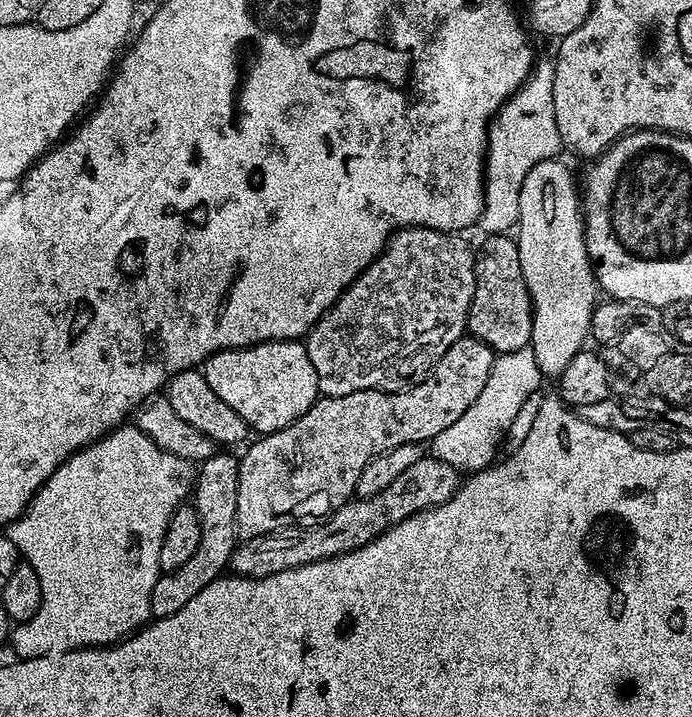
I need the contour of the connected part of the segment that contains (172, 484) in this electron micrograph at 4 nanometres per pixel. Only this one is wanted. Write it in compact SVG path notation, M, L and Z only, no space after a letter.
M121 426L106 436L101 436L94 444L73 452L63 464L54 470L51 478L36 491L32 503L28 505L17 520L7 525L6 535L11 538L17 553L38 574L38 582L42 586L42 602L38 606L38 614L34 618L17 623L10 632L10 645L16 651L15 655L21 660L49 656L55 652L69 652L75 648L99 648L117 643L135 633L149 623L152 611L150 610L150 594L154 590L160 571L160 551L162 538L166 534L166 526L174 514L174 510L189 499L194 488L194 468L191 463L166 450L159 448L146 434L142 434L135 426Z

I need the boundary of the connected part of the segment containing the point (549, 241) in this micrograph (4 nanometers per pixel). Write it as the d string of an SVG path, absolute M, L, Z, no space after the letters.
M560 158L551 160L543 160L538 162L530 170L530 174L526 174L526 178L522 182L522 190L520 191L520 223L518 225L518 233L515 237L518 246L518 258L522 266L522 274L526 278L526 286L528 293L532 299L532 342L530 347L533 350L534 358L540 367L541 374L544 378L555 377L564 367L566 362L570 362L570 358L574 358L574 354L578 354L584 347L584 339L589 339L592 331L592 312L596 309L598 295L598 285L596 283L596 273L594 271L594 262L588 257L586 250L586 242L584 241L584 214L582 211L582 192L578 187L578 180L572 177L572 172L566 165L560 161Z

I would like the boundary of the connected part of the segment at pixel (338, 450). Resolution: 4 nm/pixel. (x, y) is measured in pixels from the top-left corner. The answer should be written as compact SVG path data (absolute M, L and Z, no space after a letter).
M465 334L454 342L454 346L450 346L450 350L446 350L446 354L442 354L442 358L433 366L431 373L421 384L416 384L412 388L405 388L402 392L381 392L378 388L371 388L370 390L358 390L354 394L346 394L345 396L325 396L317 399L316 403L310 406L310 410L306 410L306 414L302 414L302 418L298 418L290 426L286 426L277 432L269 432L261 435L259 438L256 438L256 441L253 439L243 449L243 451L245 450L244 456L241 455L239 457L238 510L236 511L237 537L243 538L244 540L252 540L256 536L268 536L271 532L278 532L281 528L300 526L305 522L319 522L331 516L332 513L337 512L343 504L353 499L354 493L356 492L356 483L362 474L362 470L366 470L366 466L378 454L382 454L394 446L431 442L436 435L442 433L442 430L453 425L458 418L461 418L462 414L465 414L466 410L469 410L474 400L482 393L482 388L486 384L486 380L490 378L493 359L493 350L490 346L486 346L486 342L476 339L471 334Z

